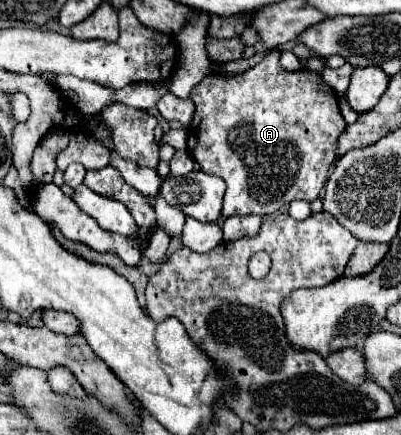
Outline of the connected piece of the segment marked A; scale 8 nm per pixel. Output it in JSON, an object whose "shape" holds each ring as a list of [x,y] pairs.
{"shape":[[[272,49],[256,67],[244,73],[206,75],[190,93],[196,113],[188,129],[188,153],[200,163],[204,173],[218,175],[226,181],[222,219],[232,215],[274,215],[294,199],[318,199],[328,179],[328,169],[336,159],[336,141],[346,129],[346,121],[340,115],[334,89],[330,89],[318,73],[284,71],[278,59],[280,51]]]}

